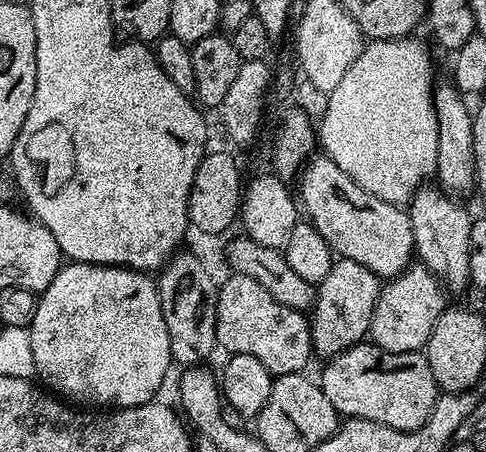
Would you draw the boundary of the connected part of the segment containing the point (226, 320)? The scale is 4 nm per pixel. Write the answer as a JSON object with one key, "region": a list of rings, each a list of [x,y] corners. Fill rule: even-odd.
{"region":[[[235,273],[229,274],[229,279],[225,283],[219,284],[216,293],[216,342],[221,348],[225,347],[228,355],[249,355],[258,357],[262,365],[274,377],[285,375],[286,373],[301,373],[308,363],[308,358],[313,358],[312,350],[312,328],[310,319],[305,312],[295,311],[270,297],[254,277],[246,277]]]}

